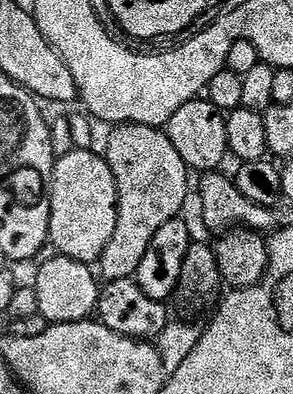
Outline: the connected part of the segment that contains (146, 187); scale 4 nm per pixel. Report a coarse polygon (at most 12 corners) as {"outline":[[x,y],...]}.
{"outline":[[118,125],[106,160],[116,226],[105,282],[135,278],[177,220],[190,170],[167,132]]}

